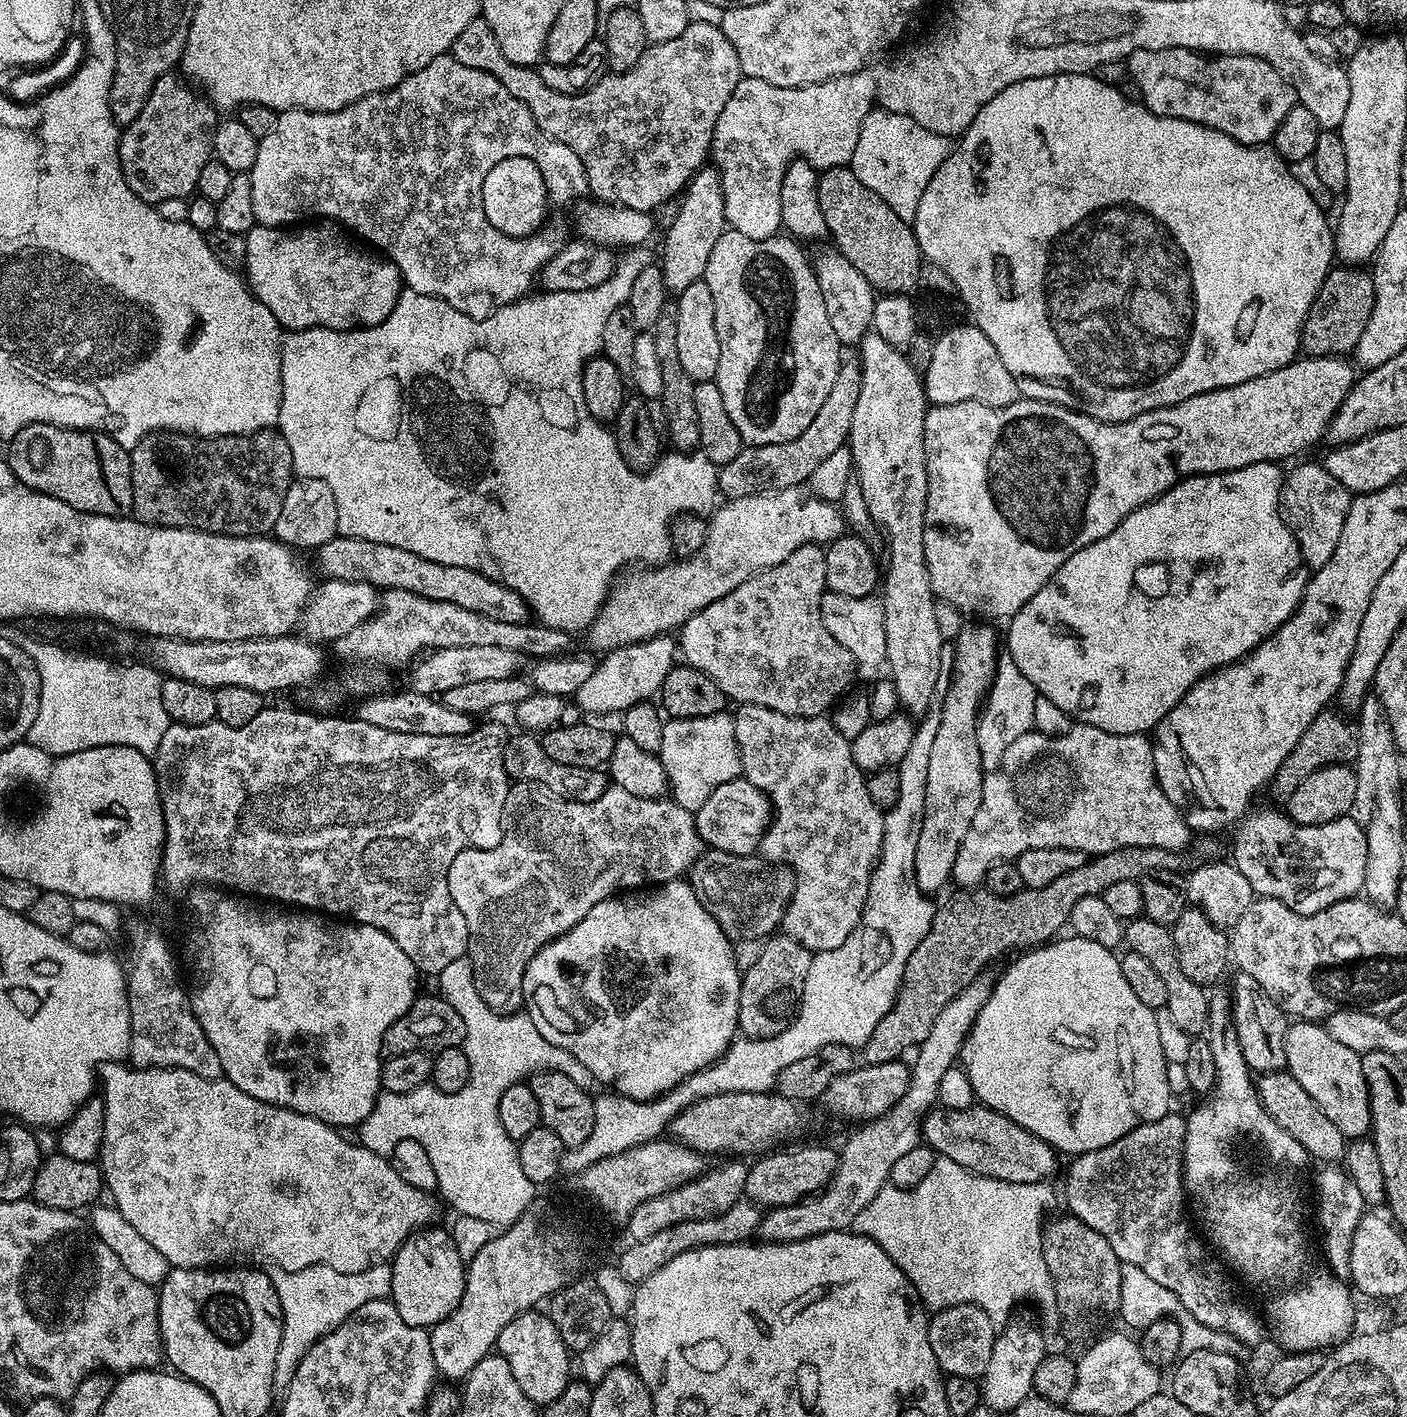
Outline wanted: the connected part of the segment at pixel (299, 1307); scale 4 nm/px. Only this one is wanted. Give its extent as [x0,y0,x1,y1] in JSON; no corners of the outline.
[262,1262,392,1390]

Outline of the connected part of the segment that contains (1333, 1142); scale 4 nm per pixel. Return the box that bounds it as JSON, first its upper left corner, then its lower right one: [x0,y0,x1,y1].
[1256,1071,1346,1166]

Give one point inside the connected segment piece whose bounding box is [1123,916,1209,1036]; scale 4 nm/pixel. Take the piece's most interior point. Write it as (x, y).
(1187, 1001)

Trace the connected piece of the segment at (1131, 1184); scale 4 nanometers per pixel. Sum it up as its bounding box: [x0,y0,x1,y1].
[1064,1114,1266,1345]

